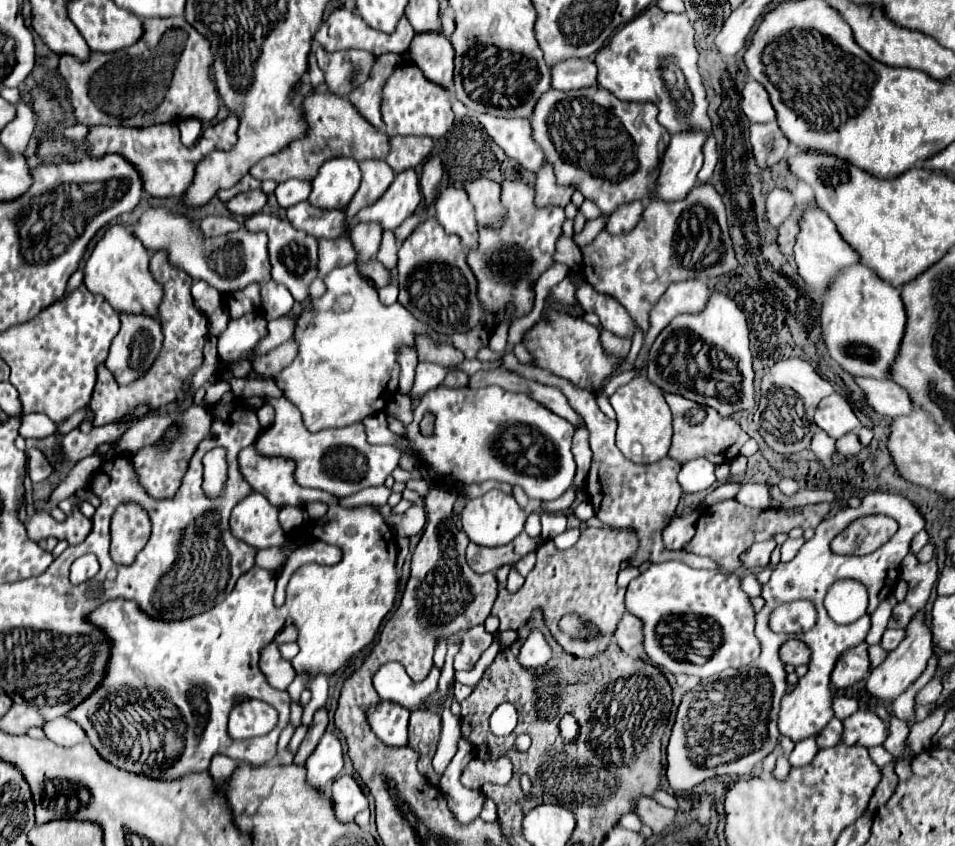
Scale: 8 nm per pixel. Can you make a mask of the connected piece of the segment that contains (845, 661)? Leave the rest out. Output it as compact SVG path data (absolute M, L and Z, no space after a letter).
M861 642L855 648L849 648L839 656L831 672L831 682L835 688L849 688L855 682L863 680L867 674L869 674L867 644Z

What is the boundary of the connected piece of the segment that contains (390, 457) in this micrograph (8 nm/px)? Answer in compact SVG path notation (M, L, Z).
M265 398L265 404L275 406L275 422L255 442L255 450L261 456L277 456L295 462L293 478L299 486L319 488L333 496L351 496L367 486L385 484L387 476L399 464L399 452L395 446L373 446L367 442L361 422L345 428L331 428L321 432L309 432L303 424L303 416L297 406L287 398Z

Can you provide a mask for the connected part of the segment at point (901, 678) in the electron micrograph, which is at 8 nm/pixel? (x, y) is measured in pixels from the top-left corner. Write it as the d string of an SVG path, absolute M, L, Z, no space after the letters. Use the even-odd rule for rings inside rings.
M919 610L915 614L915 618L905 626L905 638L899 642L899 646L895 650L891 650L887 654L887 658L871 670L869 678L867 678L867 692L871 696L875 696L881 702L891 702L895 700L901 692L905 692L925 670L929 656L933 654L933 644L931 644L931 630L925 624L925 612Z

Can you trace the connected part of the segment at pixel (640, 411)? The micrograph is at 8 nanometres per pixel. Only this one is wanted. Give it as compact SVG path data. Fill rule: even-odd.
M635 376L629 384L619 386L611 396L611 404L617 412L617 448L625 458L637 464L651 464L667 456L671 446L671 410L663 398L663 390L647 376Z

